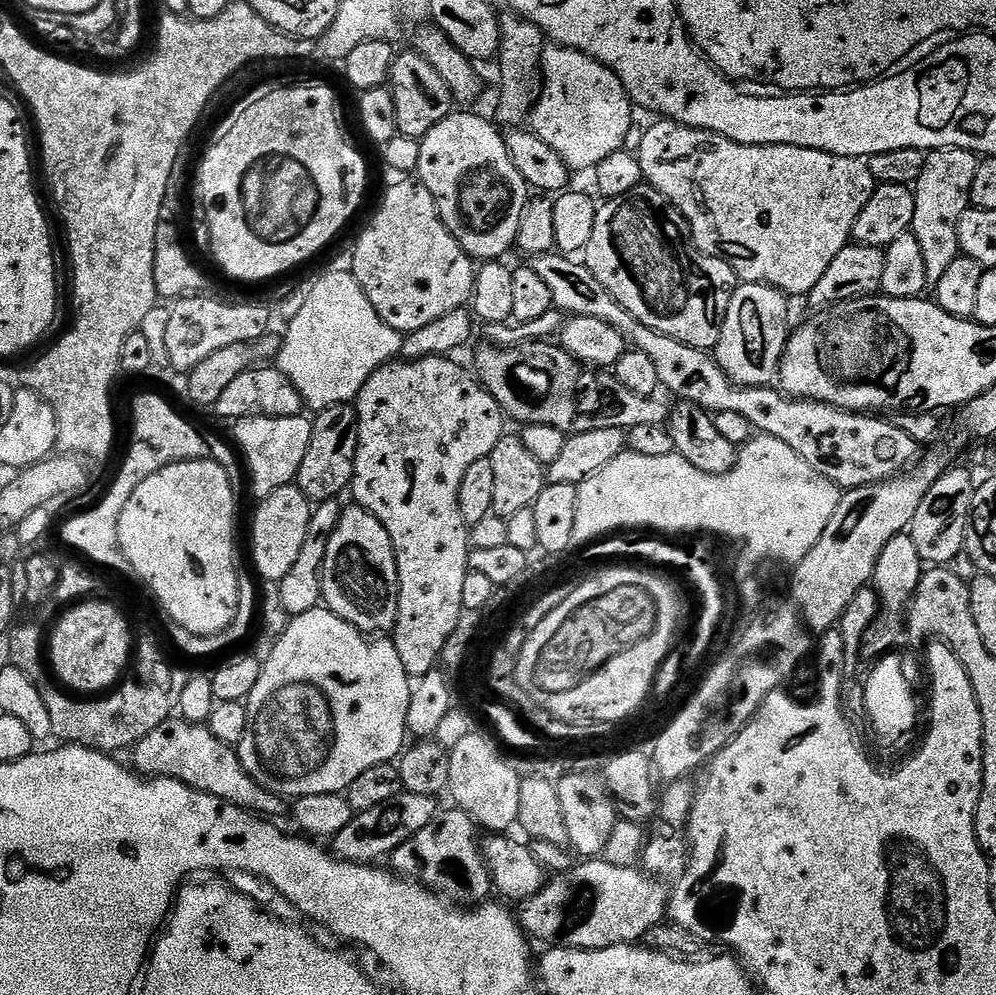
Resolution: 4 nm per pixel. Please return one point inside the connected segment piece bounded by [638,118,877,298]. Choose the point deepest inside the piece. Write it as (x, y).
(780, 214)

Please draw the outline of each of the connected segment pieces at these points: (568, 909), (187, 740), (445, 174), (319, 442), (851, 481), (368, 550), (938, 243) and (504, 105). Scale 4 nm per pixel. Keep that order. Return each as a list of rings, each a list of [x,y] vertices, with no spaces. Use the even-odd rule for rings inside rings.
[[[588,858],[572,869],[549,879],[534,898],[519,905],[518,919],[521,928],[529,937],[545,940],[545,945],[561,948],[585,948],[591,952],[596,948],[636,944],[651,928],[666,920],[670,892],[655,876],[648,875],[639,867],[610,866],[603,858]]]
[[[183,718],[162,722],[162,726],[150,730],[146,738],[137,742],[130,756],[133,764],[131,767],[141,777],[177,780],[199,792],[214,794],[214,798],[222,798],[261,818],[289,815],[289,801],[254,782],[254,778],[250,778],[242,766],[239,751],[226,746],[226,742],[218,742],[218,738],[210,734],[207,723],[191,724]]]
[[[472,110],[453,111],[452,115],[442,118],[442,122],[434,126],[434,130],[422,137],[416,172],[420,183],[426,186],[426,190],[430,190],[430,194],[434,194],[438,214],[446,230],[454,234],[462,250],[466,250],[476,262],[500,260],[508,251],[516,248],[518,226],[530,199],[530,189],[522,174],[518,174],[518,166],[514,166],[506,150],[501,129],[491,119],[483,120],[468,111]]]
[[[355,403],[335,404],[315,413],[310,434],[310,450],[302,458],[302,466],[295,478],[295,485],[306,494],[313,505],[334,500],[344,495],[352,487],[354,478],[354,458],[358,454],[358,418]]]
[[[564,254],[533,256],[530,266],[534,274],[546,282],[552,303],[559,311],[569,317],[598,318],[617,328],[635,351],[647,354],[654,361],[654,366],[658,366],[660,387],[665,393],[669,392],[669,397],[676,396],[672,398],[702,406],[713,414],[735,410],[745,418],[750,418],[757,433],[786,442],[794,454],[806,458],[806,462],[810,462],[818,474],[825,476],[841,490],[861,488],[899,476],[921,455],[921,445],[891,419],[876,414],[847,412],[817,400],[799,400],[776,386],[743,388],[741,384],[735,384],[705,349],[686,346],[638,322],[638,318],[627,312],[612,297],[610,290],[606,290],[606,286],[602,286],[602,282],[590,274],[588,265],[579,259]]]
[[[359,506],[351,507],[345,507],[341,511],[338,526],[334,534],[330,534],[330,546],[326,546],[324,571],[320,574],[320,585],[324,591],[322,600],[335,616],[340,616],[346,623],[353,624],[359,632],[388,634],[396,625],[400,598],[398,562],[394,554],[394,546],[390,542],[390,534],[386,534],[386,526],[382,526],[382,522],[374,518],[374,514]]]
[[[938,148],[929,151],[925,158],[921,176],[914,183],[914,222],[910,231],[922,246],[922,258],[926,261],[926,278],[934,286],[942,274],[962,255],[958,242],[958,218],[972,203],[974,174],[980,160],[977,153],[961,148]]]
[[[508,10],[500,16],[500,97],[496,100],[495,119],[504,126],[520,126],[529,119],[540,91],[544,89],[544,49],[546,37],[537,24]]]

